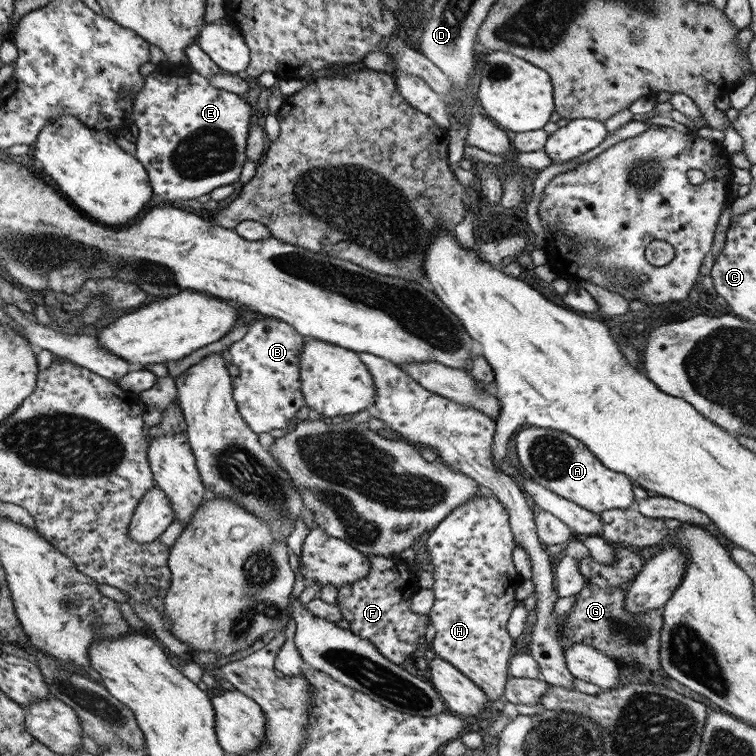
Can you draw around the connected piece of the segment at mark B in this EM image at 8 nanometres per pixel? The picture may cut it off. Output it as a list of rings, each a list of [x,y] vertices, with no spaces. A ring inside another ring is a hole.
[[[262,317],[247,328],[244,336],[228,346],[227,354],[230,364],[237,366],[239,375],[233,378],[232,397],[236,402],[235,408],[241,420],[255,434],[269,432],[273,429],[286,429],[290,427],[297,412],[303,408],[304,397],[300,391],[298,354],[302,349],[305,338],[301,336],[290,324],[275,318]]]

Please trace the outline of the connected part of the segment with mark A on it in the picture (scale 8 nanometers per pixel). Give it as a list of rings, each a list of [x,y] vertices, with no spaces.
[[[527,427],[515,434],[514,441],[519,464],[529,474],[532,482],[547,488],[549,492],[597,514],[604,510],[634,507],[637,499],[633,497],[631,480],[623,474],[605,468],[582,443],[579,443],[579,440],[565,435],[563,432],[549,430],[549,428]]]

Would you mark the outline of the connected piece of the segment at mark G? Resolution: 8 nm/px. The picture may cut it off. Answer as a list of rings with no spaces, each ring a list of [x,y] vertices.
[[[586,584],[578,593],[573,595],[576,597],[570,610],[563,616],[563,625],[560,627],[558,639],[560,647],[564,651],[566,646],[571,643],[581,643],[592,646],[595,650],[602,652],[605,656],[621,662],[624,656],[631,656],[633,660],[647,667],[647,670],[659,670],[659,637],[662,625],[661,608],[648,610],[641,614],[631,614],[624,608],[624,592],[619,589],[619,586],[611,586],[607,588],[599,588],[594,584]]]

